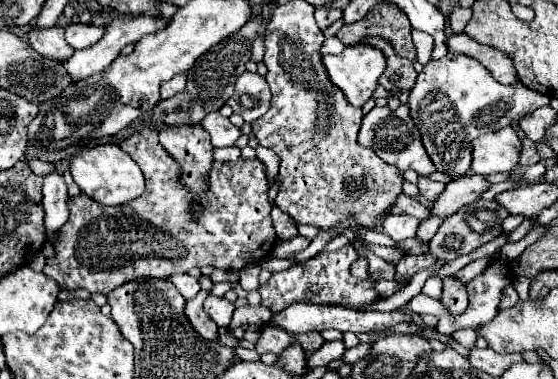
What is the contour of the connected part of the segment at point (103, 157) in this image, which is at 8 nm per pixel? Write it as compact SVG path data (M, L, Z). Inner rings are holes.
M104 143L96 145L92 149L86 149L78 153L70 161L70 173L74 177L74 183L80 187L84 195L98 201L100 205L122 205L126 201L136 199L144 193L144 173L138 167L138 163L124 153L116 143Z

